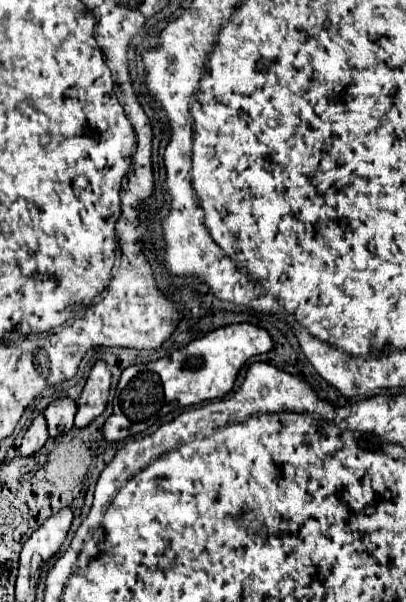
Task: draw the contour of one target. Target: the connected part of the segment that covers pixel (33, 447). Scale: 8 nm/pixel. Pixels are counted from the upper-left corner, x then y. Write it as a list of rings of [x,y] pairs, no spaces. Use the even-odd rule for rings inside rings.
[[[38,415],[32,425],[28,427],[24,439],[22,439],[22,445],[20,445],[20,455],[22,457],[30,457],[34,455],[36,451],[40,451],[44,447],[48,439],[48,429],[46,429],[46,419],[44,415]]]

